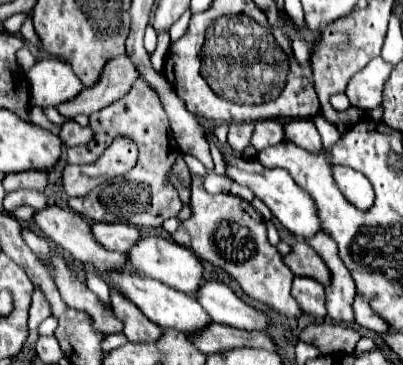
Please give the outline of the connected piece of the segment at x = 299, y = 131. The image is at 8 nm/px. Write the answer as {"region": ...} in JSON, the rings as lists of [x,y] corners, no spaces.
{"region":[[[298,118],[290,120],[286,124],[286,140],[294,142],[296,146],[308,150],[308,152],[322,152],[322,140],[316,130],[316,124],[312,118]]]}

